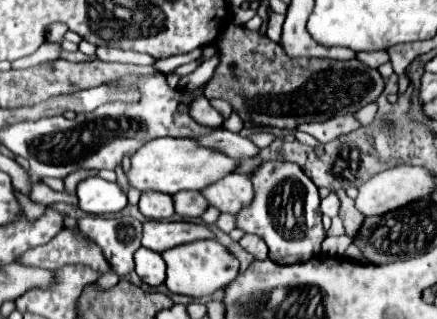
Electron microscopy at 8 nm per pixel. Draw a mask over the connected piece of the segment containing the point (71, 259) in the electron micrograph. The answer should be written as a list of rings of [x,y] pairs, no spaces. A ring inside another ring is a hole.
[[[61,229],[49,243],[41,247],[29,249],[19,263],[29,267],[43,267],[43,269],[61,269],[65,265],[85,265],[97,273],[111,271],[109,261],[105,259],[99,245],[89,241],[87,237],[79,237],[79,229]]]

